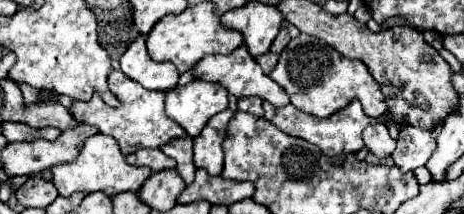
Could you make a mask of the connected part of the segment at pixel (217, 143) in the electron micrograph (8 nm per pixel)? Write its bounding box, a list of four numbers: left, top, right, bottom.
[193,109,235,175]

